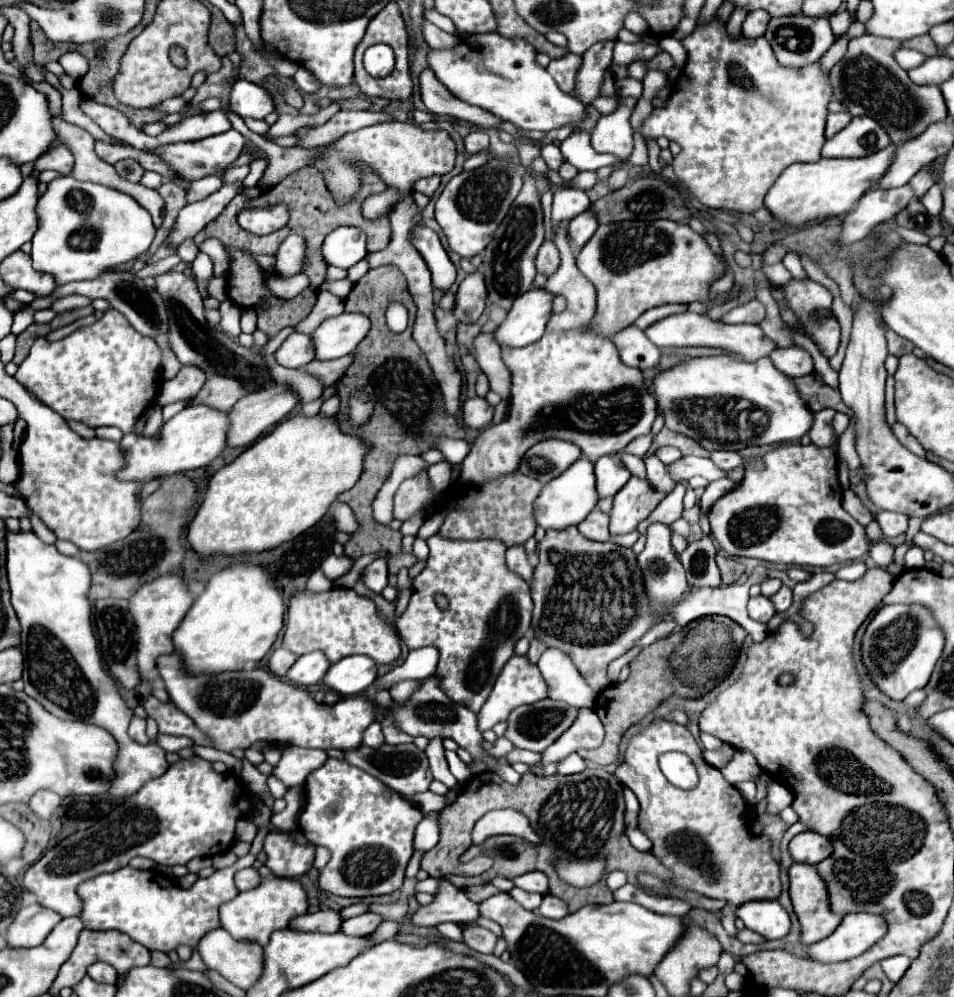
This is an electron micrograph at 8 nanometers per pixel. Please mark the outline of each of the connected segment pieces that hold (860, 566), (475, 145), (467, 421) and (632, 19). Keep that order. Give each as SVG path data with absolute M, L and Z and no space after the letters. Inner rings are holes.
M852 562L852 564L846 564L840 570L836 570L836 578L840 578L840 580L858 580L858 578L862 578L866 571L867 567L864 562Z
M472 130L466 138L464 138L464 146L466 146L466 152L468 154L476 154L484 148L488 148L488 134L484 130Z
M478 396L466 400L462 406L464 426L472 430L486 428L492 422L492 414L494 414L494 408L484 398L478 398Z
M630 12L624 20L624 27L635 34L643 34L648 31L648 25L638 13Z

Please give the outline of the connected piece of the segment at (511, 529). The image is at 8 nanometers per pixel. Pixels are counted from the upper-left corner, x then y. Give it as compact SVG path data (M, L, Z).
M522 472L506 474L502 478L488 480L472 488L472 494L460 498L460 504L446 512L446 518L438 530L442 538L452 540L500 540L506 546L522 546L532 538L536 526L532 518L532 502L540 494L542 482L524 476Z

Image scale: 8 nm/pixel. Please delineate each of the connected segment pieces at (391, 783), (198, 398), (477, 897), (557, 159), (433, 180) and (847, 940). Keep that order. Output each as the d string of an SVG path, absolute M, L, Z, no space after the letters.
M382 744L380 748L370 748L370 746L358 746L352 750L344 750L344 758L348 764L358 766L360 770L368 772L370 776L382 780L388 788L396 790L398 794L404 796L414 796L420 792L426 792L430 782L432 782L432 774L430 774L430 766L428 766L428 758L422 750L418 750L414 744L398 744L398 746L390 746L390 744Z
M214 374L206 380L202 390L188 402L188 406L204 404L208 408L228 412L244 394L246 390L242 390L242 386L234 382L234 378L222 378L220 374Z
M486 883L479 886L470 886L465 889L465 894L467 897L476 903L480 903L498 892L500 891L491 883Z
M546 144L542 150L540 150L542 158L546 160L546 164L552 168L552 170L558 170L558 166L562 164L562 154L558 150L556 144Z
M438 174L428 176L428 178L422 178L422 180L416 182L416 192L422 192L422 194L426 194L426 196L432 196L432 194L438 190L440 182L441 176L438 176Z
M848 914L840 926L824 940L806 950L806 958L820 964L838 964L864 954L886 934L886 922L876 914Z

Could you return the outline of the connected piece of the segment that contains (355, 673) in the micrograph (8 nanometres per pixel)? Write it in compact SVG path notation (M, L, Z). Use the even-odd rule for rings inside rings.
M348 656L332 664L322 678L330 690L340 696L356 696L364 692L376 680L376 664L368 656Z

